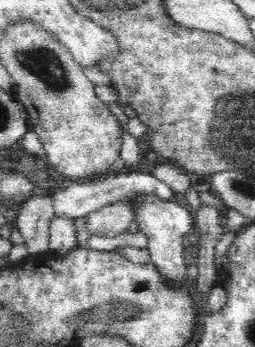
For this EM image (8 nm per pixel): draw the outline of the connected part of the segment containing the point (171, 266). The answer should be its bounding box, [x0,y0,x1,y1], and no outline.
[122,193,196,282]

